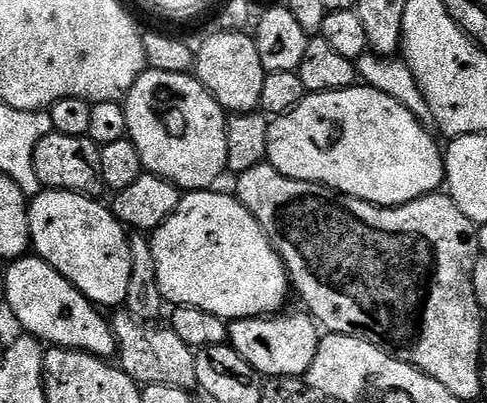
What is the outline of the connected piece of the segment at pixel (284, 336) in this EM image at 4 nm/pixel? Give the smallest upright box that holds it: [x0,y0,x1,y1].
[227,311,321,379]

